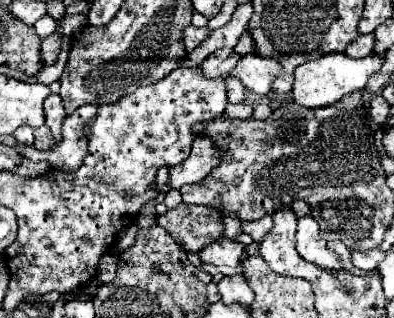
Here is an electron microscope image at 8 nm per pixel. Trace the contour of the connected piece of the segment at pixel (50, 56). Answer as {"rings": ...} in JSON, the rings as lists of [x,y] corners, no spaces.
{"rings":[[[51,34],[49,38],[45,38],[41,42],[41,58],[43,58],[43,66],[51,66],[57,60],[57,54],[61,50],[61,40],[57,34]]]}

